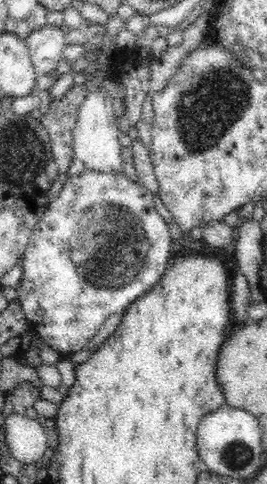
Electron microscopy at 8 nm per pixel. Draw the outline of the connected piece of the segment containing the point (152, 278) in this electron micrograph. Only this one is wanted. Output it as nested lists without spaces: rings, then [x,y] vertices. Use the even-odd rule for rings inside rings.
[[[87,168],[79,176],[69,176],[64,183],[60,194],[52,197],[51,203],[45,209],[43,217],[32,230],[29,237],[27,248],[20,259],[23,267],[22,283],[17,289],[22,310],[28,318],[30,328],[43,338],[54,351],[61,353],[62,356],[69,356],[77,351],[85,349],[90,339],[92,339],[98,330],[106,325],[105,321],[114,314],[121,314],[127,307],[151,291],[165,275],[166,267],[172,259],[173,240],[168,232],[168,223],[160,216],[154,204],[154,196],[138,183],[133,182],[130,177],[124,173],[120,176],[104,174],[102,172],[90,171]]]

